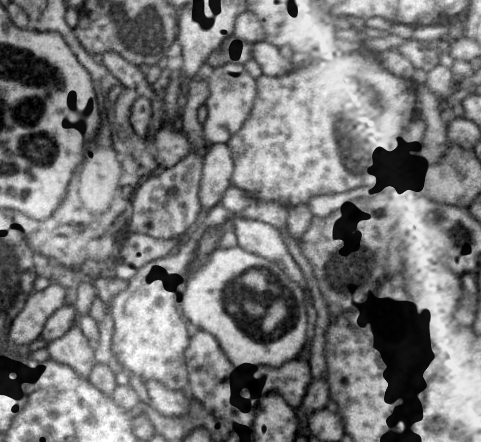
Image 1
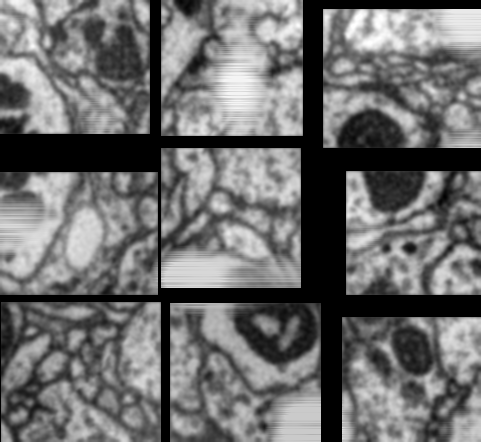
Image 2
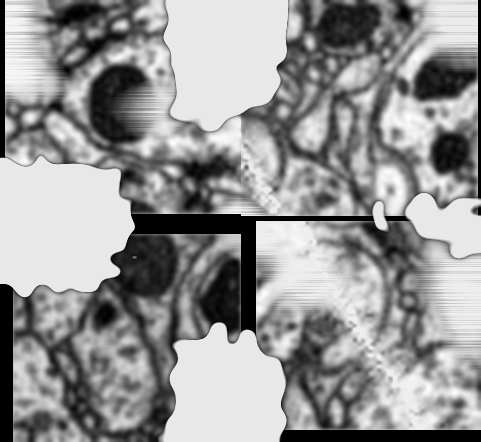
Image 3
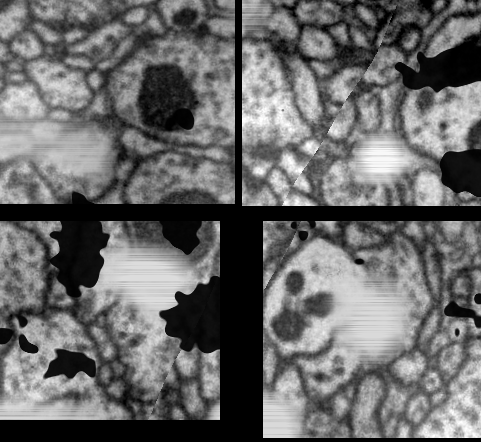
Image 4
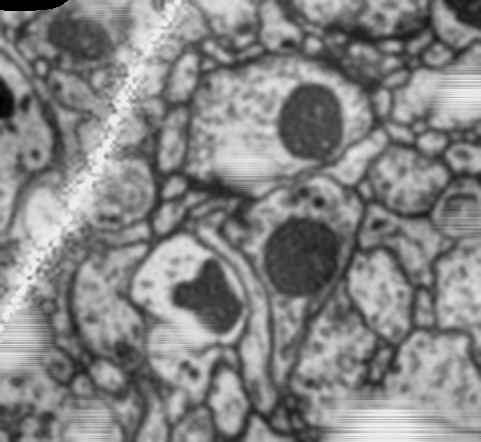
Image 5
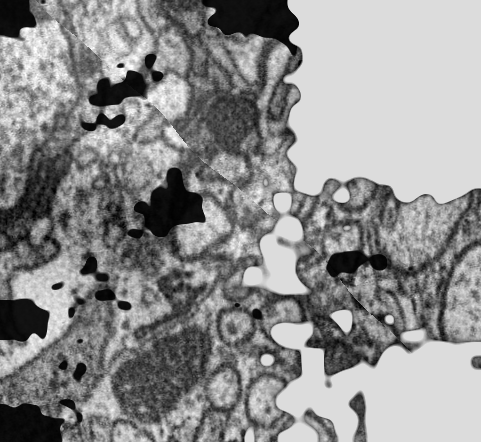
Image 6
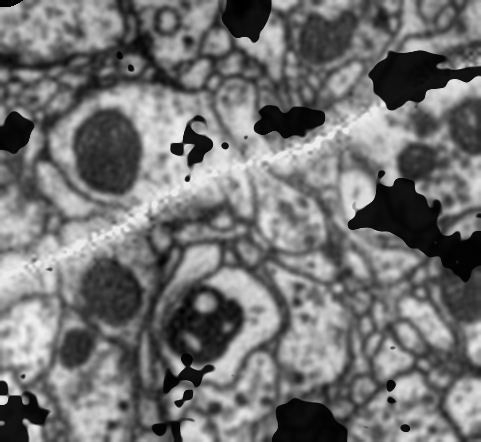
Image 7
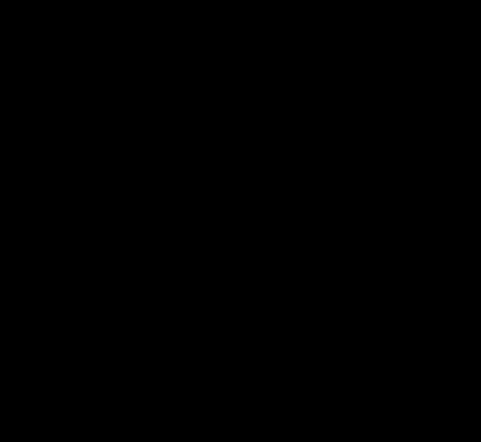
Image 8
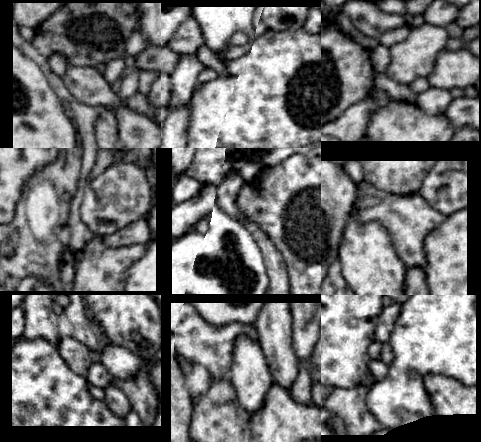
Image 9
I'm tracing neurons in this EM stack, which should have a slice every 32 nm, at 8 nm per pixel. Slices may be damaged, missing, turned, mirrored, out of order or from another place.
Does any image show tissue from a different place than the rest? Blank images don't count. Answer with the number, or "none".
6

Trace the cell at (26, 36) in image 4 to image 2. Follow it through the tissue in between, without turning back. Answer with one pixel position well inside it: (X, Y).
(479, 86)

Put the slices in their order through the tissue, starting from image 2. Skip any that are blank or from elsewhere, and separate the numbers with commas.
2, 1, 7, 3, 5, 9, 4

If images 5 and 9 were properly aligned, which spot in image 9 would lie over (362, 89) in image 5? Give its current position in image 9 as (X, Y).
(363, 48)

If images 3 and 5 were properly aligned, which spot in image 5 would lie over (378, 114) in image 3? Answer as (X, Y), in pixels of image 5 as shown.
(50, 129)

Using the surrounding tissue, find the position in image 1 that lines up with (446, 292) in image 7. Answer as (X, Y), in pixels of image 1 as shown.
(15, 282)

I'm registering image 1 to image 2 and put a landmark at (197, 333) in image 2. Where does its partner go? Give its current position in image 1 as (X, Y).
(182, 314)

